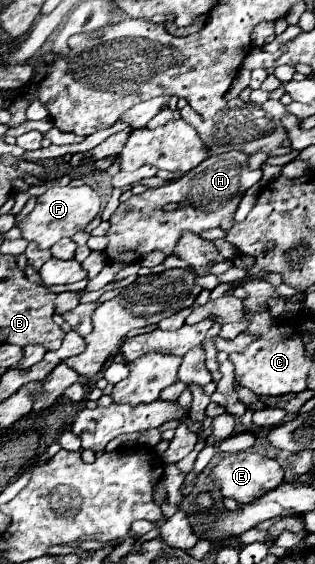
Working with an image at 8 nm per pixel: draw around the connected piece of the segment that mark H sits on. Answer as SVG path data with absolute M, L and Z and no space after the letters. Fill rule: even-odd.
M238 150L228 154L214 154L208 156L200 166L190 170L178 180L172 180L166 186L146 190L144 194L132 196L130 200L122 202L118 210L110 218L110 230L106 234L108 246L106 256L110 262L132 264L144 258L150 252L164 252L166 256L174 254L174 248L182 236L182 232L202 234L206 230L218 228L224 218L232 218L244 192L262 180L262 170L248 168L248 154ZM200 190L200 196L196 194ZM176 202L176 210L164 210L166 204Z

